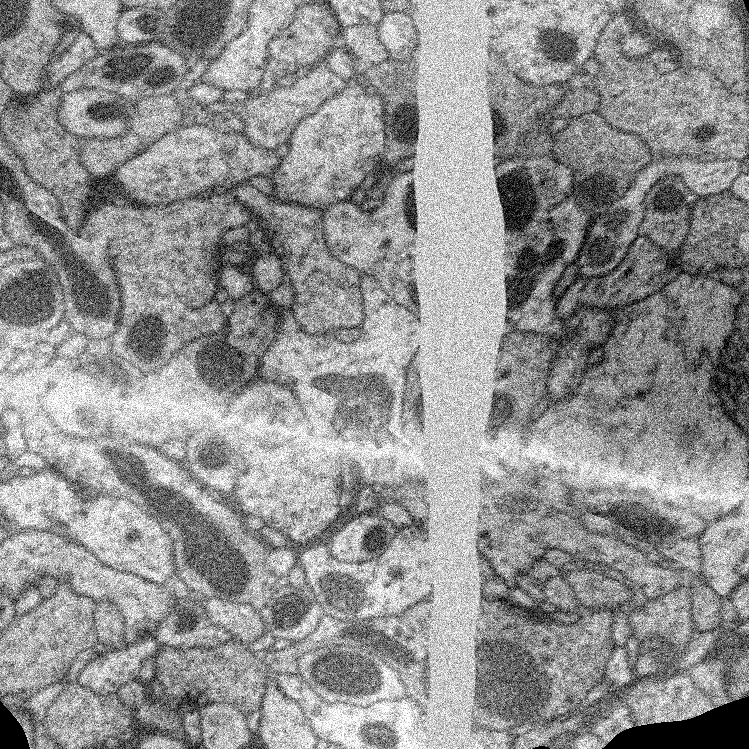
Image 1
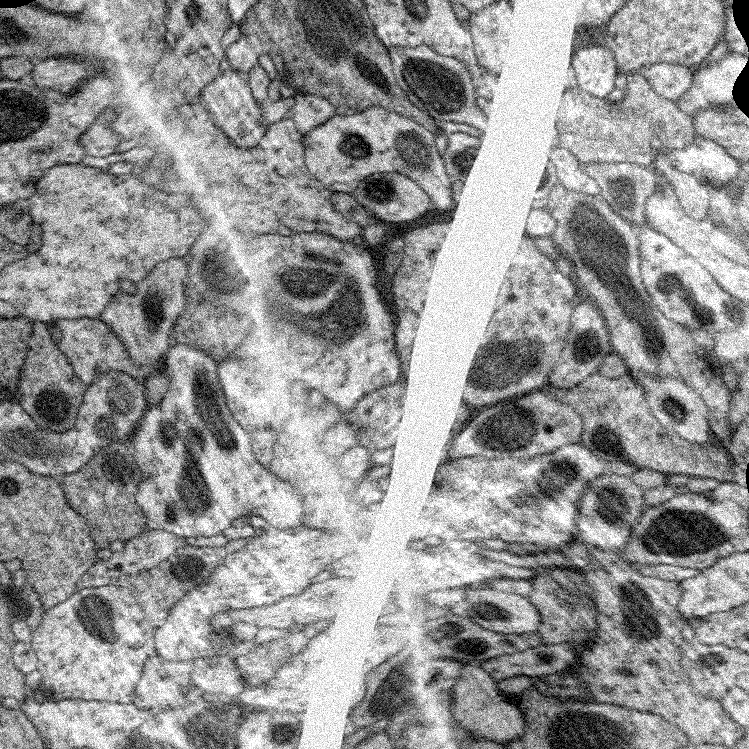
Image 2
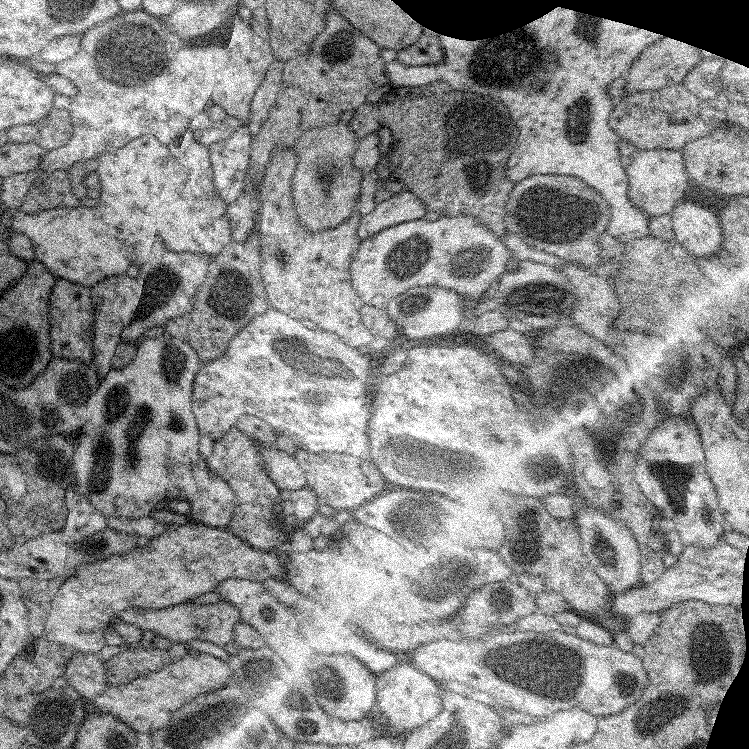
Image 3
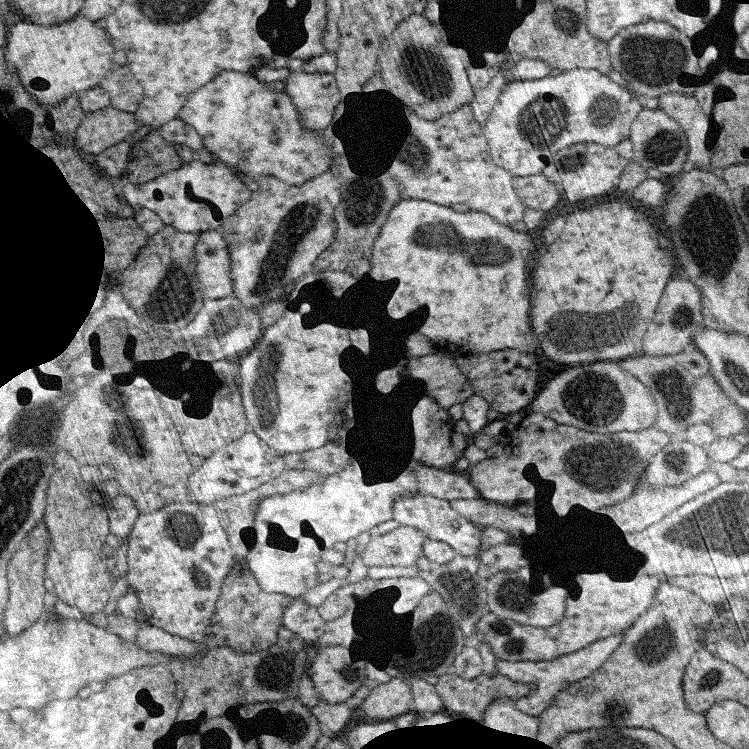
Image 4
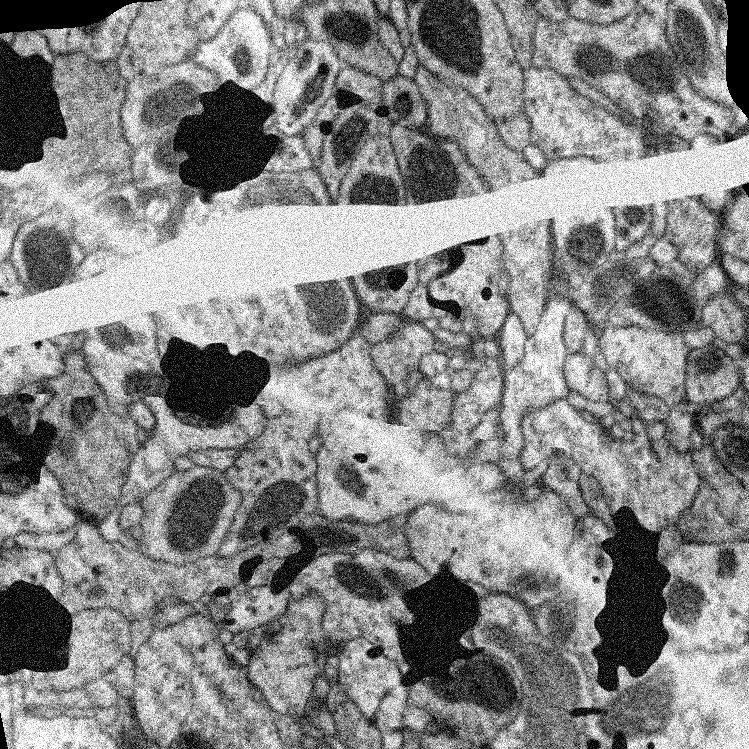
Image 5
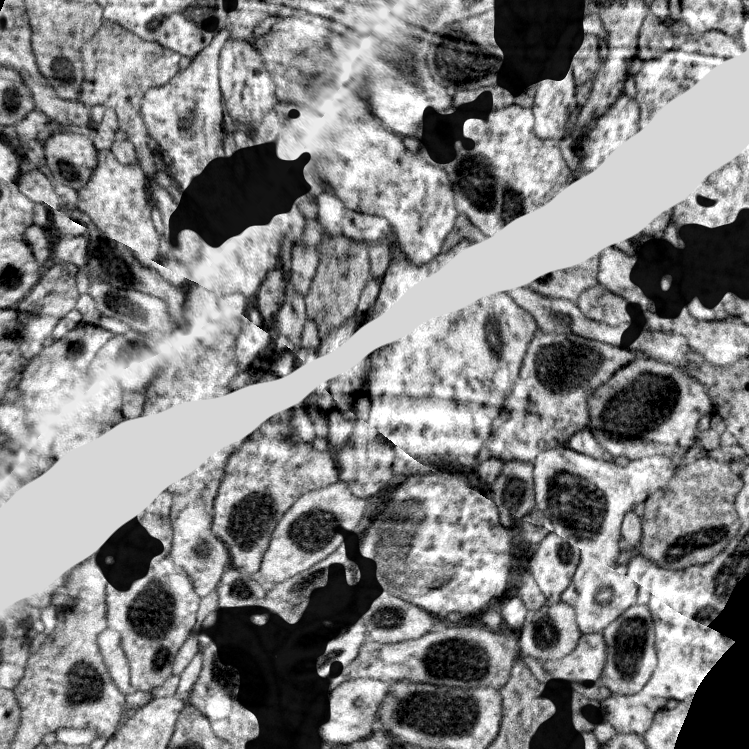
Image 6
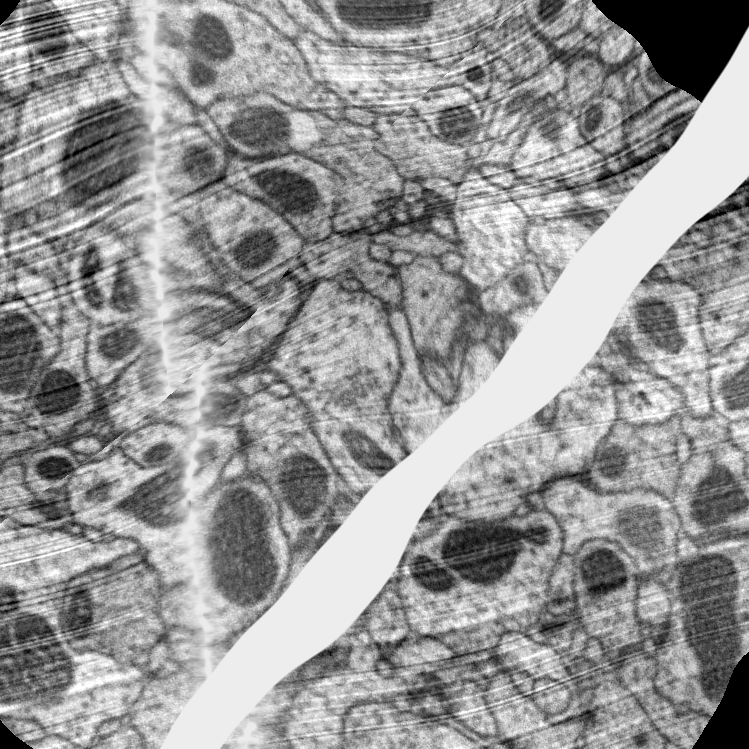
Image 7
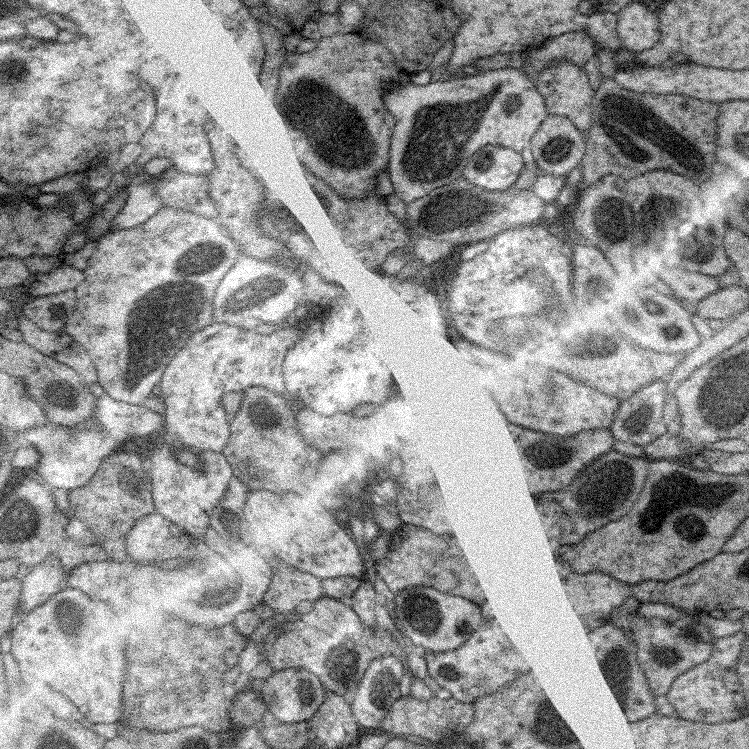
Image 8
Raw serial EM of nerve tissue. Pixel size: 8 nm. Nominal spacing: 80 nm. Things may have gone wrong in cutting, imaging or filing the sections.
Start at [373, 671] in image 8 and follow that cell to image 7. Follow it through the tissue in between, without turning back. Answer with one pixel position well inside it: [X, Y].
[511, 108]

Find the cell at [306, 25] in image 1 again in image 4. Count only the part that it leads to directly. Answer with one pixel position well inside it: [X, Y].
[339, 603]

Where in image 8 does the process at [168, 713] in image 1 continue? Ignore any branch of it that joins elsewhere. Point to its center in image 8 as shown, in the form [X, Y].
[631, 133]

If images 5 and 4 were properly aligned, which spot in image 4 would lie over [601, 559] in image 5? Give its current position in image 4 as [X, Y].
[242, 467]

